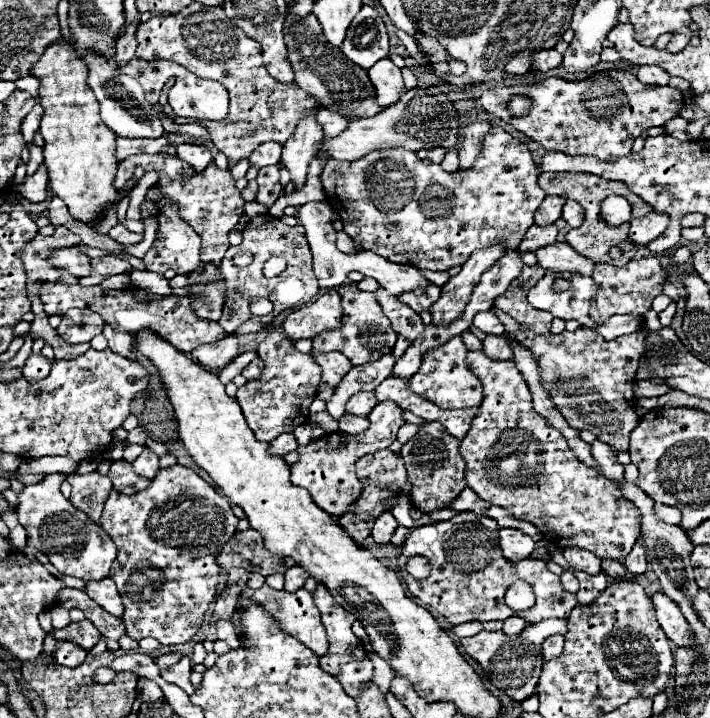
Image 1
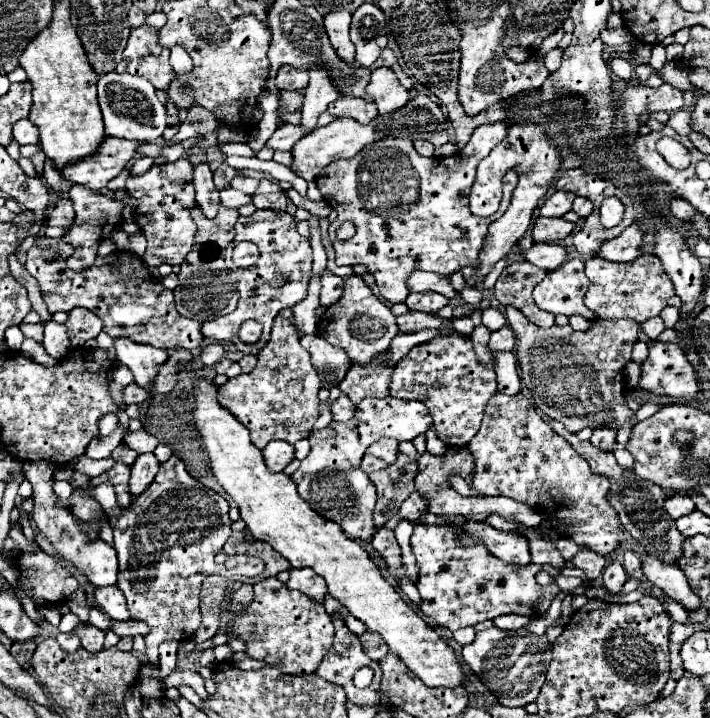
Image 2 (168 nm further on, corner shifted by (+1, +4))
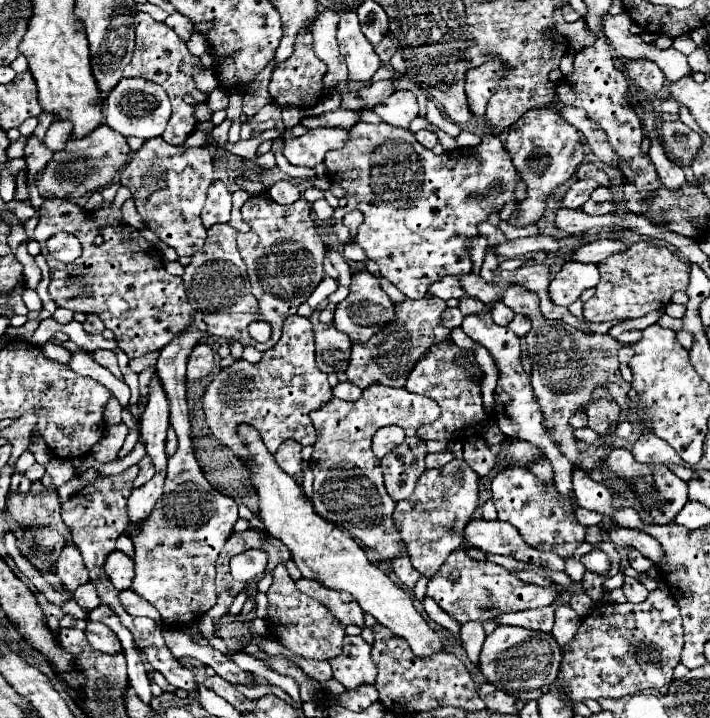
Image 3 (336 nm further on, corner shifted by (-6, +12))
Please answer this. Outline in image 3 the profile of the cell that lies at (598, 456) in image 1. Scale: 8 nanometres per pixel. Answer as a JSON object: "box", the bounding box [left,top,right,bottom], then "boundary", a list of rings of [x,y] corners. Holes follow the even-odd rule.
{"box":[585,388,621,434],"boundary":[[[597,388],[595,404],[585,410],[589,428],[597,434],[611,434],[619,422],[619,410],[621,408],[617,404],[611,404],[611,400],[607,400],[607,392],[603,392],[603,388]]]}

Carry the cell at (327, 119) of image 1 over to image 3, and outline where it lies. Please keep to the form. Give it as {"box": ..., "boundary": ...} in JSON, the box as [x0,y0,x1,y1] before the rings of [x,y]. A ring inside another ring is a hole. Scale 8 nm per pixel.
{"box":[359,80,393,110],"boundary":[[[381,80],[381,82],[373,82],[365,88],[359,90],[359,98],[363,100],[363,108],[365,110],[373,110],[379,102],[383,102],[389,94],[393,94],[393,80]]]}

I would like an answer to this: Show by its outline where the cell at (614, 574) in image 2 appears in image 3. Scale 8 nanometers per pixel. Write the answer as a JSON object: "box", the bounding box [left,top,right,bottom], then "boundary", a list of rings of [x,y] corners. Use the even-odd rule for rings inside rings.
{"box":[621,576,649,602],"boundary":[[[625,576],[625,582],[623,582],[621,590],[625,592],[629,602],[643,602],[647,598],[647,594],[649,594],[647,588],[637,578],[629,578],[629,576]]]}

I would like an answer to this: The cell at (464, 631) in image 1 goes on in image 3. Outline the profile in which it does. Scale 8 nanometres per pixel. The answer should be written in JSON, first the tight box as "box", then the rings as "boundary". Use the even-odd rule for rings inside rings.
{"box":[461,622,485,664],"boundary":[[[467,622],[461,626],[461,640],[463,640],[463,648],[469,656],[469,660],[473,664],[477,664],[479,660],[479,652],[481,652],[481,646],[485,642],[485,630],[481,624],[477,622]]]}

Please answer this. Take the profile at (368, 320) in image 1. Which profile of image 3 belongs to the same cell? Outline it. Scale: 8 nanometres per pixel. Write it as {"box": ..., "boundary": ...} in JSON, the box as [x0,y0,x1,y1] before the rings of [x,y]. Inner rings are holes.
{"box":[333,270,395,342],"boundary":[[[367,270],[355,272],[351,278],[349,296],[337,304],[333,326],[345,332],[353,342],[367,342],[371,336],[383,330],[391,320],[395,320],[395,304],[389,300],[389,296],[379,286],[379,278],[369,274]]]}

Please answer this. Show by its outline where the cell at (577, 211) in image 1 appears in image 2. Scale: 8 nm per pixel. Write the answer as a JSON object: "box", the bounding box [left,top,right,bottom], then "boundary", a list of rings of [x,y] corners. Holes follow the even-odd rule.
{"box":[572,198,594,218],"boundary":[[[576,198],[574,200],[574,208],[572,208],[578,216],[582,216],[582,218],[586,218],[586,216],[590,216],[590,212],[594,210],[594,206],[592,206],[592,202],[588,200],[588,198]]]}

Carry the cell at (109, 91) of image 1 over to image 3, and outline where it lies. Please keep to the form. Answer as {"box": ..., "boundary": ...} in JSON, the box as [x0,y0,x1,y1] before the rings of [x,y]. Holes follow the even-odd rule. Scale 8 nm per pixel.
{"box":[105,78,171,140],"boundary":[[[121,78],[105,100],[105,124],[123,136],[139,136],[143,140],[161,136],[171,116],[171,102],[161,84],[145,78]]]}

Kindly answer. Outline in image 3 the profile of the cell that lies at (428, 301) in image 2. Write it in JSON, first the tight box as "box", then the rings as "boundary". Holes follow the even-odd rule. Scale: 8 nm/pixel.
{"box":[427,276,463,300],"boundary":[[[445,276],[439,282],[431,284],[427,296],[435,296],[441,300],[451,300],[451,298],[463,298],[463,290],[459,288],[459,282],[455,280],[455,276]]]}

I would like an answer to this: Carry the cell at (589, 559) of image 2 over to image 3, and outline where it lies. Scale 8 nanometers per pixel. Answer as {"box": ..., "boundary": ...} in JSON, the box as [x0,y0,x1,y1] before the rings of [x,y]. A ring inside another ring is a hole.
{"box":[581,548,611,574],"boundary":[[[593,548],[591,552],[587,552],[587,554],[581,558],[581,564],[583,564],[587,570],[597,572],[597,574],[609,572],[609,566],[611,566],[607,554],[601,552],[601,550],[597,550],[597,548]]]}

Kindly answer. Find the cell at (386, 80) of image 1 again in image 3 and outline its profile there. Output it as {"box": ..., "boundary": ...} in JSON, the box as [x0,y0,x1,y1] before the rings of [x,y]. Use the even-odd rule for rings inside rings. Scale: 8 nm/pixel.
{"box":[375,90,419,128],"boundary":[[[395,90],[383,104],[375,106],[375,112],[391,126],[409,128],[409,122],[419,114],[419,106],[411,90]]]}

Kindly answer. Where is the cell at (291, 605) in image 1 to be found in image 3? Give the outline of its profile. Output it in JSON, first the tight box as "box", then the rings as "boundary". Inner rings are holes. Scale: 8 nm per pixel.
{"box":[267,564,345,660],"boundary":[[[279,564],[271,574],[273,574],[273,584],[267,592],[269,638],[277,640],[289,652],[293,652],[295,656],[301,656],[305,660],[329,660],[329,658],[339,656],[341,646],[343,646],[345,626],[339,620],[335,620],[335,616],[323,604],[319,604],[317,600],[311,600],[311,596],[299,592],[283,564]]]}

